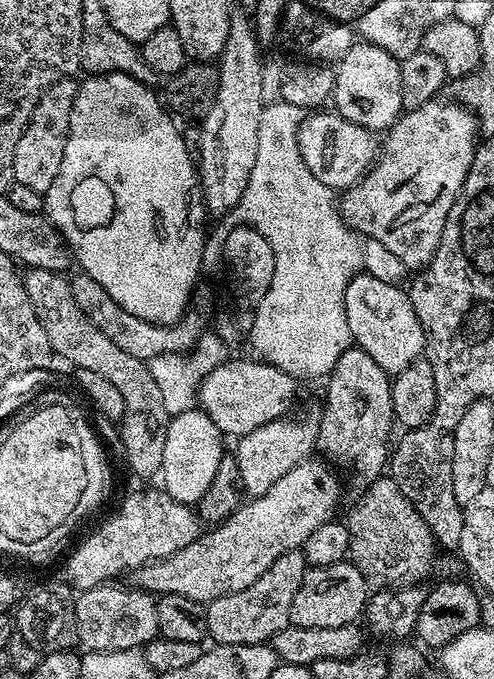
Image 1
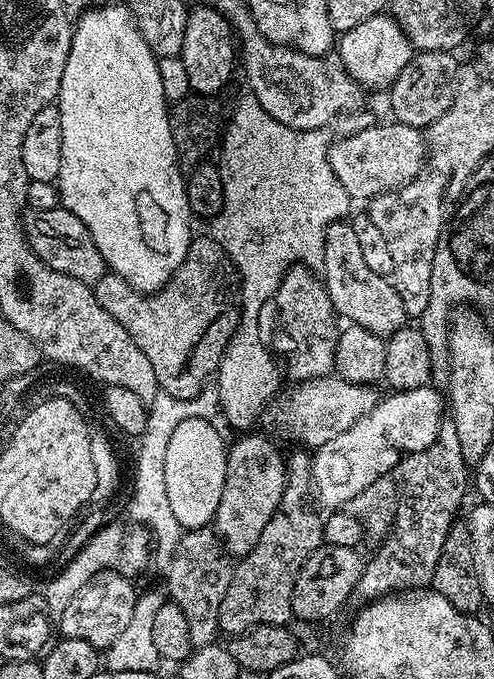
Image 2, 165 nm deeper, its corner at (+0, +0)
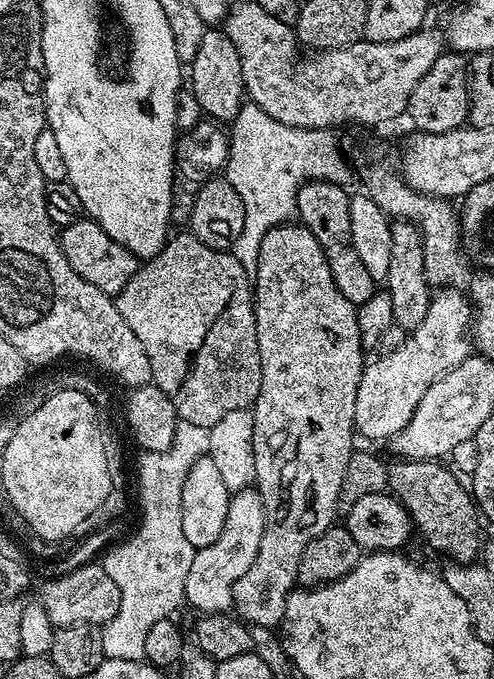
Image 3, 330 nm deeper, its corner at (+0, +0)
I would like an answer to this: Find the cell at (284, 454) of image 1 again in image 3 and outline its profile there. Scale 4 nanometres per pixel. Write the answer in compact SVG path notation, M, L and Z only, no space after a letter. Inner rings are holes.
M255 487L241 488L231 493L226 510L226 522L222 534L210 546L196 549L196 557L191 563L190 574L186 577L184 599L197 608L197 613L227 613L232 608L234 582L250 570L254 558L258 558L258 546L262 546L264 529L264 503Z

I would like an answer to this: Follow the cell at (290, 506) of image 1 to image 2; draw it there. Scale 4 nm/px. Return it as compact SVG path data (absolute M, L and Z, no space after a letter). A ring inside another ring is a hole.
M432 386L393 391L392 396L377 399L374 410L350 430L338 434L338 438L330 438L326 446L315 449L311 453L312 488L314 500L321 509L340 510L357 494L366 490L370 482L378 482L378 478L389 475L397 462L410 452L426 450L440 429L440 423L446 419L446 400L432 389Z

